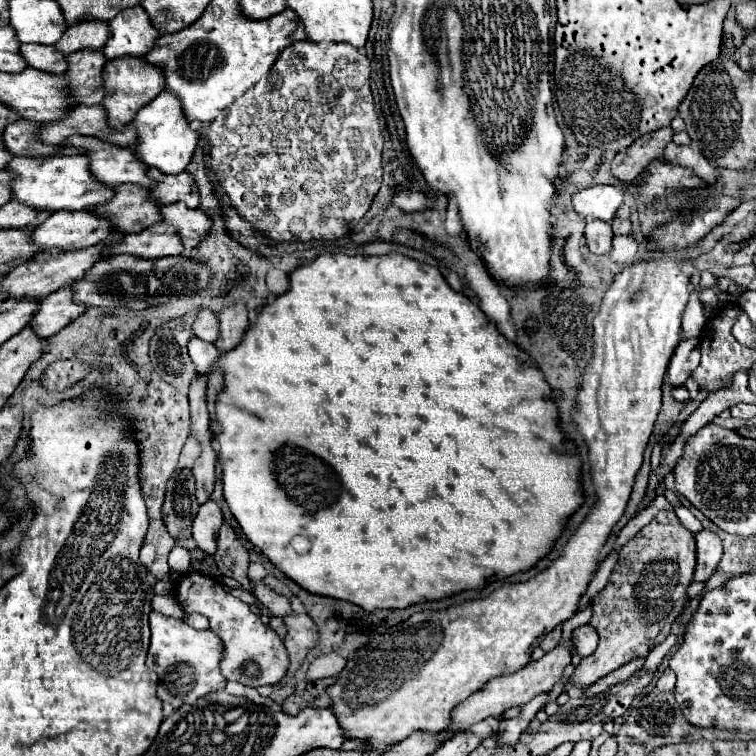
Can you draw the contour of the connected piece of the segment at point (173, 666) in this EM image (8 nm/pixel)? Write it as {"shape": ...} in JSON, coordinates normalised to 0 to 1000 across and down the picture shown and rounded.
{"shape":[[[208,808],[197,811],[200,824],[200,853],[194,866],[194,882],[208,890],[210,906],[208,906],[208,922],[218,930],[226,930],[231,938],[242,930],[258,930],[263,922],[295,911],[300,906],[300,898],[292,893],[290,877],[295,864],[295,851],[282,835],[261,835],[250,829],[239,819],[218,816]]]}

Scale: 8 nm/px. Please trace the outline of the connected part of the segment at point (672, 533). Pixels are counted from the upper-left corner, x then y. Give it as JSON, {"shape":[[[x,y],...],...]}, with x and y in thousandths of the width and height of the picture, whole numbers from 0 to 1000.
{"shape":[[[872,676],[858,694],[853,694],[829,721],[821,724],[819,739],[808,755],[808,763],[795,784],[790,784],[782,792],[782,827],[792,837],[792,856],[784,866],[771,869],[769,877],[761,882],[761,890],[755,896],[755,903],[761,909],[779,909],[790,898],[806,893],[808,888],[824,882],[827,877],[843,872],[843,869],[856,869],[858,861],[877,851],[885,843],[888,827],[893,819],[901,813],[906,798],[909,798],[909,776],[917,769],[917,755],[919,755],[919,710],[911,700],[903,697],[893,676]]]}

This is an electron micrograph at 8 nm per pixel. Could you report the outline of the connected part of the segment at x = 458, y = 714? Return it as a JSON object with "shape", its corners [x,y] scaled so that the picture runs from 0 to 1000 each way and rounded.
{"shape":[[[742,848],[731,861],[721,864],[713,874],[702,874],[700,880],[694,880],[689,888],[684,888],[684,890],[679,890],[679,893],[657,896],[657,898],[647,901],[642,911],[631,914],[631,917],[623,919],[618,927],[612,927],[612,930],[599,940],[599,948],[597,948],[597,956],[607,959],[604,970],[607,970],[607,967],[615,967],[615,962],[623,962],[626,956],[634,956],[634,954],[642,951],[642,948],[660,948],[660,946],[665,946],[665,940],[671,940],[673,935],[694,933],[694,930],[700,930],[708,919],[726,914],[726,911],[742,898],[745,885],[755,877],[755,853],[758,853],[758,848]]]}

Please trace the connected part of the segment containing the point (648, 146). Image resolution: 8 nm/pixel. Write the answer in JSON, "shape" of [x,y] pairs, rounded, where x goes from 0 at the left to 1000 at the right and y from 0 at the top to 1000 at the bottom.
{"shape":[[[888,168],[869,171],[864,176],[845,181],[843,187],[837,187],[837,192],[813,205],[808,231],[816,237],[821,247],[832,247],[864,210],[877,205],[877,197],[888,187],[888,181],[890,181]]]}

